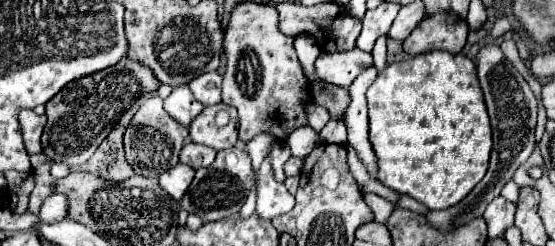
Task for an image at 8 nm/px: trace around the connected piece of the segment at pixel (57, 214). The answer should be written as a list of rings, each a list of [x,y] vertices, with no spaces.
[[[54,195],[48,197],[38,213],[40,221],[60,221],[66,217],[66,197],[64,195]]]

